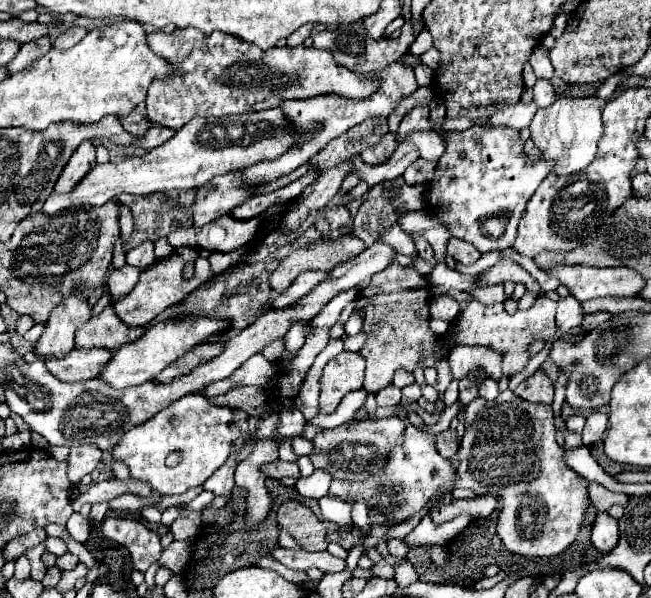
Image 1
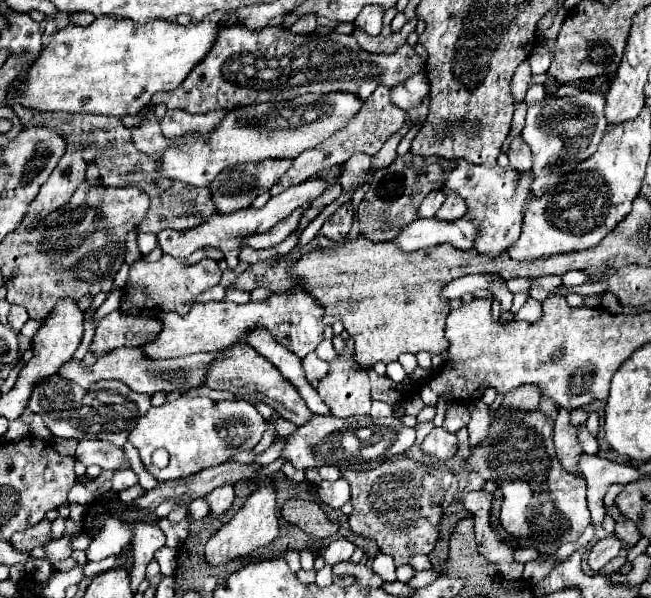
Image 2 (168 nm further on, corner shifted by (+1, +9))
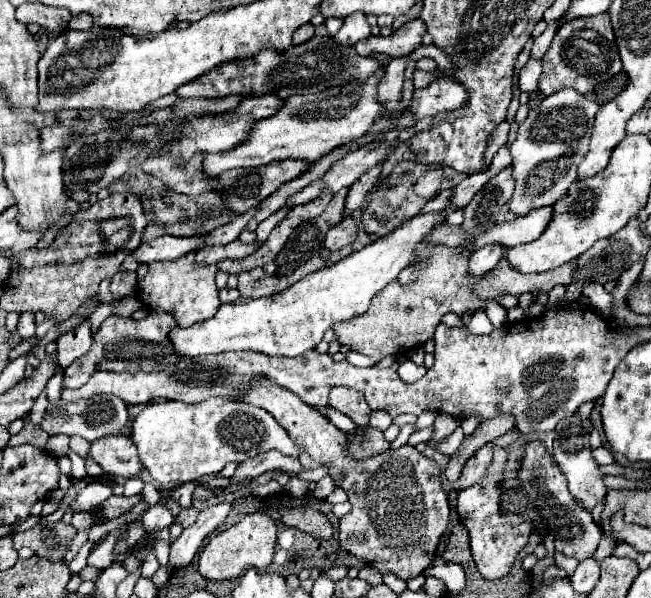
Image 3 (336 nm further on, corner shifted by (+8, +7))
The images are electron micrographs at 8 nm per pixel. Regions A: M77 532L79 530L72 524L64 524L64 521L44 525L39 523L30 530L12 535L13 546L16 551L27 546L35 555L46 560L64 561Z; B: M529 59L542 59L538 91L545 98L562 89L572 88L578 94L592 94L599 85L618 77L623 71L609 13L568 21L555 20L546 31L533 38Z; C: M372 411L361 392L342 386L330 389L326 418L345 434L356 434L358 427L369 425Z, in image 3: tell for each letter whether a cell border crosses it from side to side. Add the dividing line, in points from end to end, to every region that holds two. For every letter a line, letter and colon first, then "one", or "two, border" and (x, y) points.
A: one
B: two, border (562, 22), (557, 27), (549, 46), (541, 58)
C: two, border (329, 407), (333, 407), (347, 415), (359, 426)

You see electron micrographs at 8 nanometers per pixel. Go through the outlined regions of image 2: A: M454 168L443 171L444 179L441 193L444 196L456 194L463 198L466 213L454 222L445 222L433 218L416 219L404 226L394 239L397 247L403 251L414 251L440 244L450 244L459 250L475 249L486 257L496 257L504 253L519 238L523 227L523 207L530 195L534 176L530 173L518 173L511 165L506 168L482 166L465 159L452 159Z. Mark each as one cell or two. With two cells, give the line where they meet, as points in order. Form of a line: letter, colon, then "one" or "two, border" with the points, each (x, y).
A: two, border (464, 215), (477, 227), (473, 248)

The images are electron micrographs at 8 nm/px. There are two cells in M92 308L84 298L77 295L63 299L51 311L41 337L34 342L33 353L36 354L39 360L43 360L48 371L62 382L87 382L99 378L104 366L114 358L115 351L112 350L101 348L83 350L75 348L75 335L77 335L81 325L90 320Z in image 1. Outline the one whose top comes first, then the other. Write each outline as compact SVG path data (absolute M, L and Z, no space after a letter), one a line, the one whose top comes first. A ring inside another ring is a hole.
M72 295L58 303L49 315L41 337L34 342L33 353L36 354L37 358L39 360L62 359L62 357L69 355L75 348L75 335L77 335L78 329L91 318L92 308L84 298L77 295Z
M74 348L62 359L43 359L46 368L62 382L87 382L99 378L102 369L114 358L108 349L93 348L83 350Z

